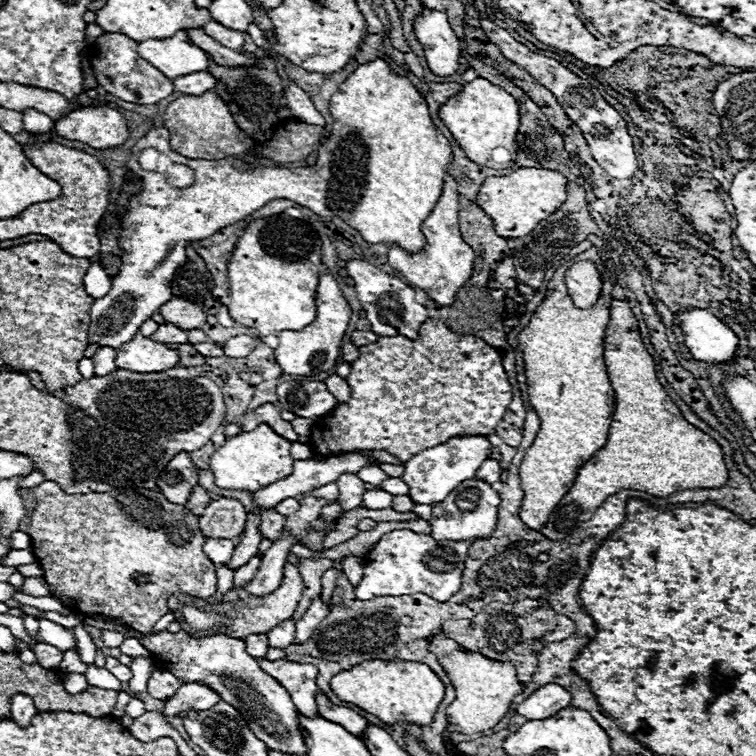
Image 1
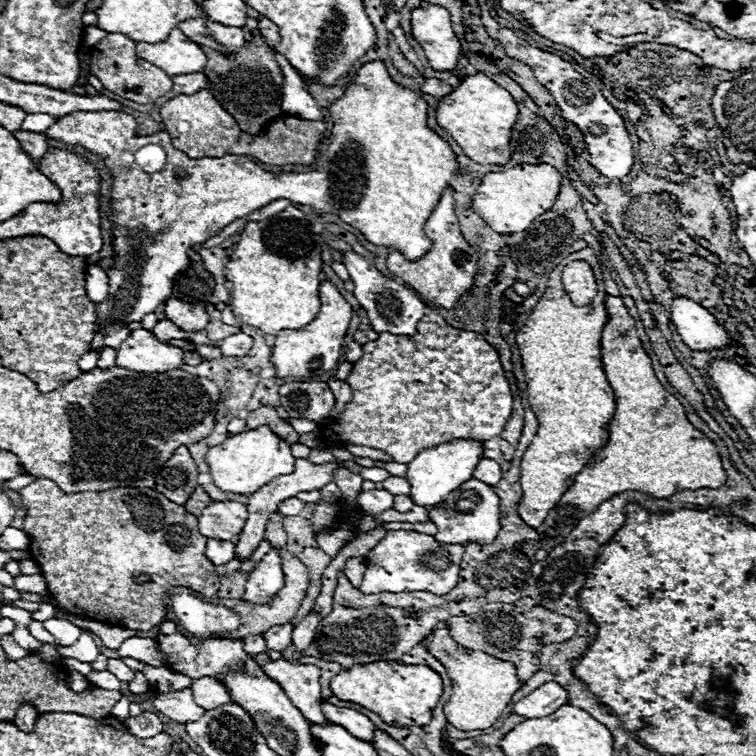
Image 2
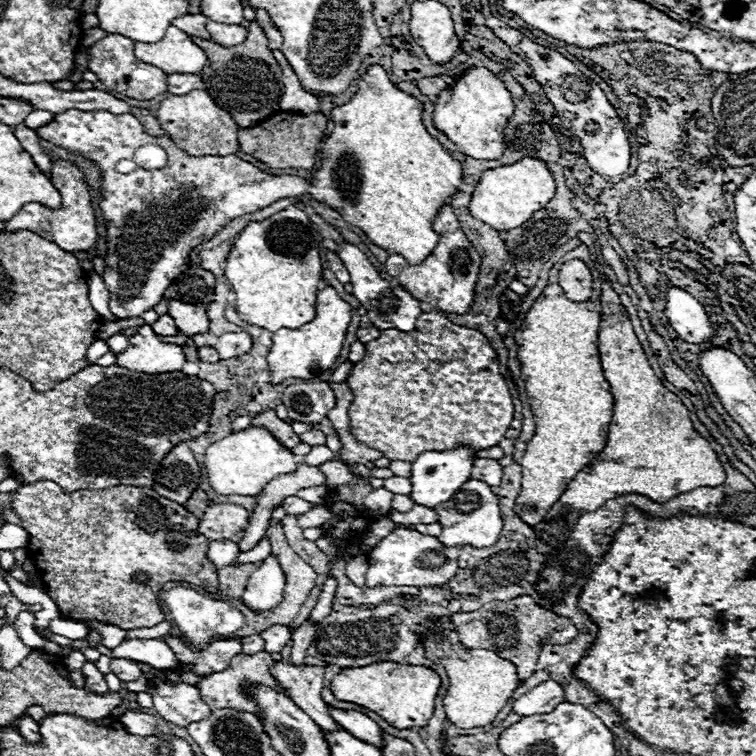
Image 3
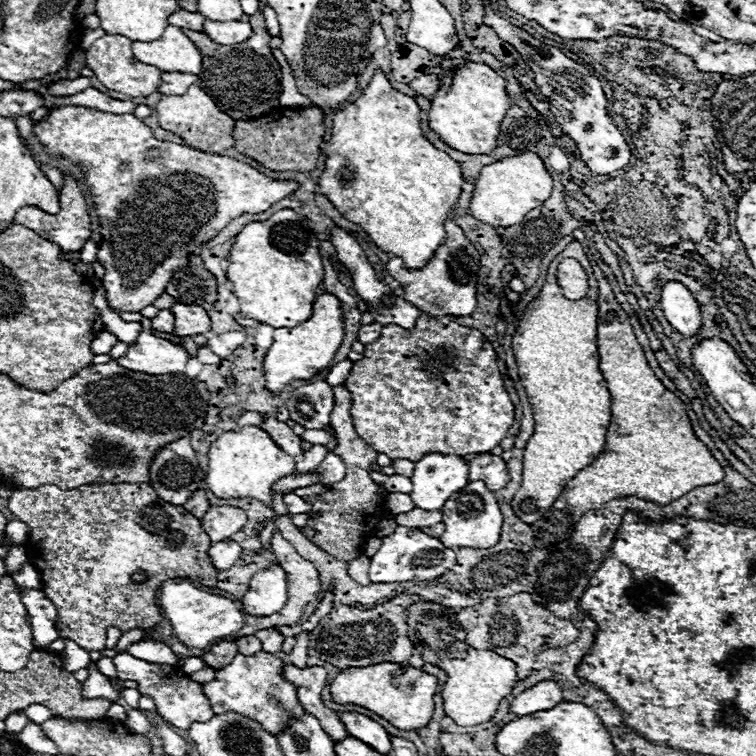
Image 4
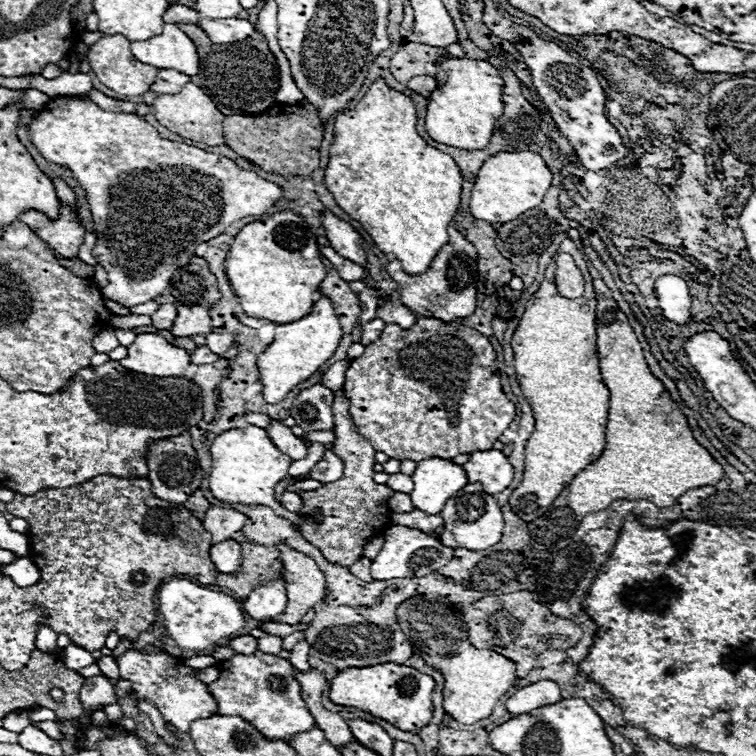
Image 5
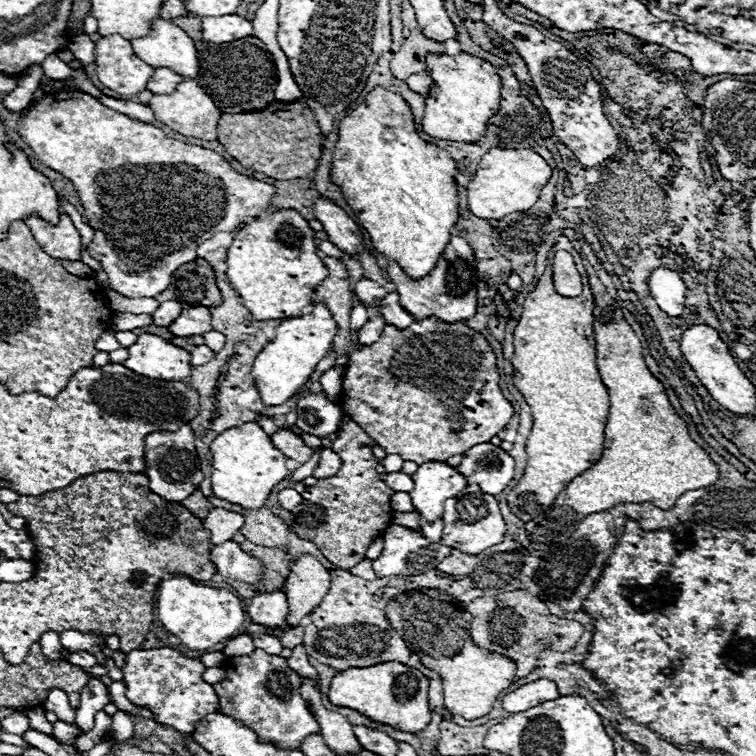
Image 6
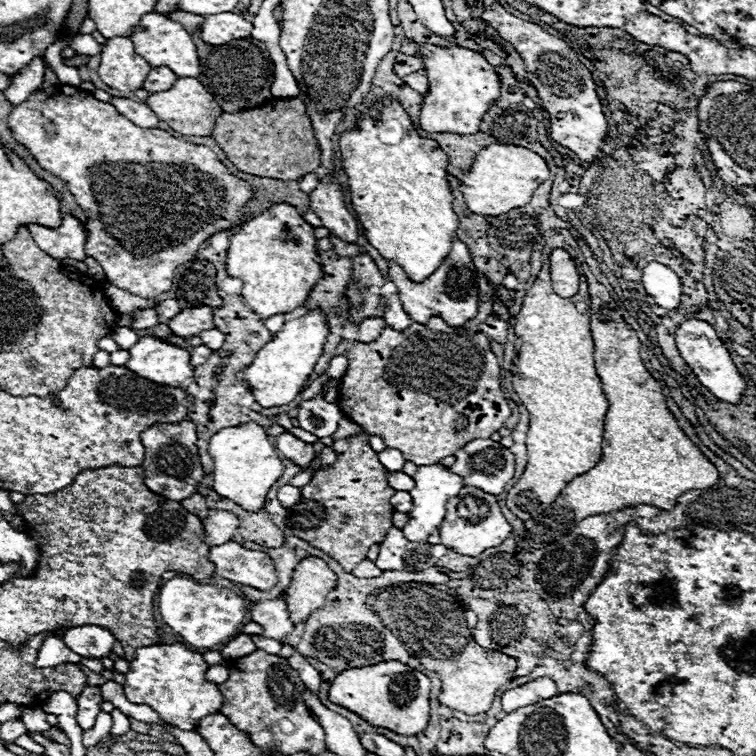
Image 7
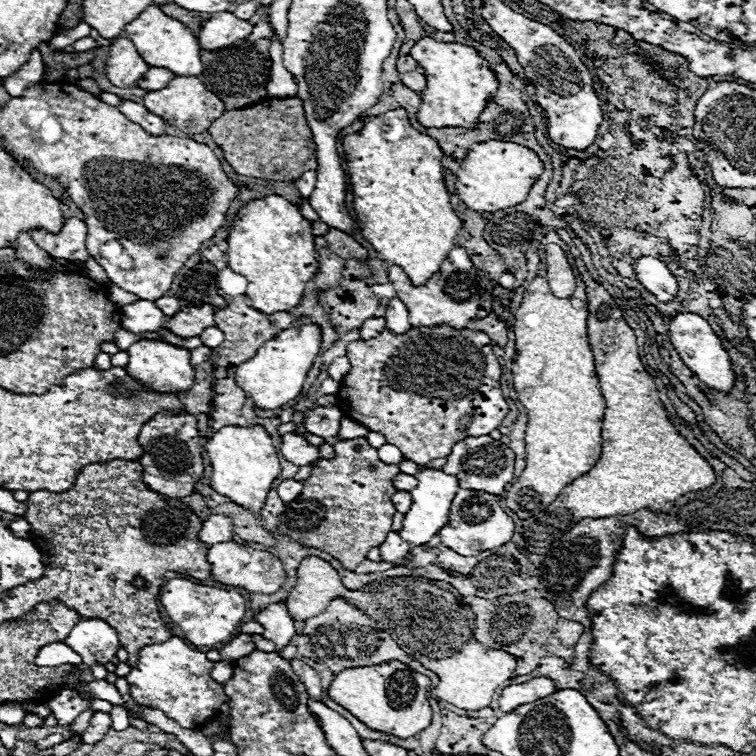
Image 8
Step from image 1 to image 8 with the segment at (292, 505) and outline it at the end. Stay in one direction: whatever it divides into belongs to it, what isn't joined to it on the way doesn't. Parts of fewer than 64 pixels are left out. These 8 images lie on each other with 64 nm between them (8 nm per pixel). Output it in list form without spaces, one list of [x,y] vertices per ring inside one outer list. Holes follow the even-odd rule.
[[[284,480],[280,486],[278,486],[278,496],[284,504],[296,500],[300,496],[300,490],[302,490],[302,482],[294,482],[294,480]]]

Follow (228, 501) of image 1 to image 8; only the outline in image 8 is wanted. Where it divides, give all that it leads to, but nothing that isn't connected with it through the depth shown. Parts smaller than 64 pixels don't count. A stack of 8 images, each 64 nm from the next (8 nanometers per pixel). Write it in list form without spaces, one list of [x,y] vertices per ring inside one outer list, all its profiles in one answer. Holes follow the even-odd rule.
[[[212,514],[200,530],[200,540],[204,540],[204,544],[208,544],[208,546],[228,542],[228,540],[232,540],[232,536],[234,536],[232,518],[224,516],[224,514]]]

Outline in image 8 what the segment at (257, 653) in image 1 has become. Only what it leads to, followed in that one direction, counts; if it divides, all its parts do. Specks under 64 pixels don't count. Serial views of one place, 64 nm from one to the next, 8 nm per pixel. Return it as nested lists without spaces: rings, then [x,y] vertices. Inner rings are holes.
[[[238,634],[224,648],[220,648],[220,656],[222,656],[222,660],[232,662],[232,660],[248,656],[252,650],[256,650],[256,646],[252,642],[252,636],[250,634]]]

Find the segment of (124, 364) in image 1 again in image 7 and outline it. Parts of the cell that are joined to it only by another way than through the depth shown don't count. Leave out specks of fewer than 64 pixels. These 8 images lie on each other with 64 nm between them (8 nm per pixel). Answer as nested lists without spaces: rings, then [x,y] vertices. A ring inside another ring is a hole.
[[[142,336],[128,352],[128,370],[152,382],[188,386],[194,376],[188,350],[168,344],[156,336]]]

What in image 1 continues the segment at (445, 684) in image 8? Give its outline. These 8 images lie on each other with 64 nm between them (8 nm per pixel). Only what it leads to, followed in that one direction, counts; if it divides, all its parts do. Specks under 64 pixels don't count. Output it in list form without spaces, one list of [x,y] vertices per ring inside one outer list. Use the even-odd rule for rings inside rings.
[[[466,652],[466,660],[452,660],[452,668],[444,668],[456,690],[456,700],[446,708],[448,722],[462,734],[476,734],[494,728],[502,716],[508,714],[514,696],[524,690],[524,684],[516,678],[516,670],[510,662],[490,660],[478,652]]]

